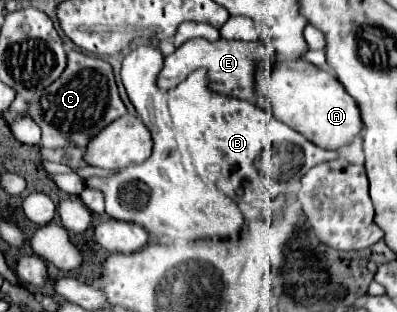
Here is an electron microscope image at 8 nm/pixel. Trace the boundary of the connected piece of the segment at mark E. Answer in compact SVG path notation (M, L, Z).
M193 38L165 58L163 68L157 76L157 86L163 92L169 92L169 88L183 82L191 72L195 72L199 68L205 68L209 88L213 92L233 96L233 98L253 100L255 98L253 70L257 66L257 62L267 62L271 58L273 58L273 50L269 46L265 46L263 42L249 42L247 44L247 42L229 42L229 40L223 40L223 38L217 40L217 42L207 42L205 38Z

